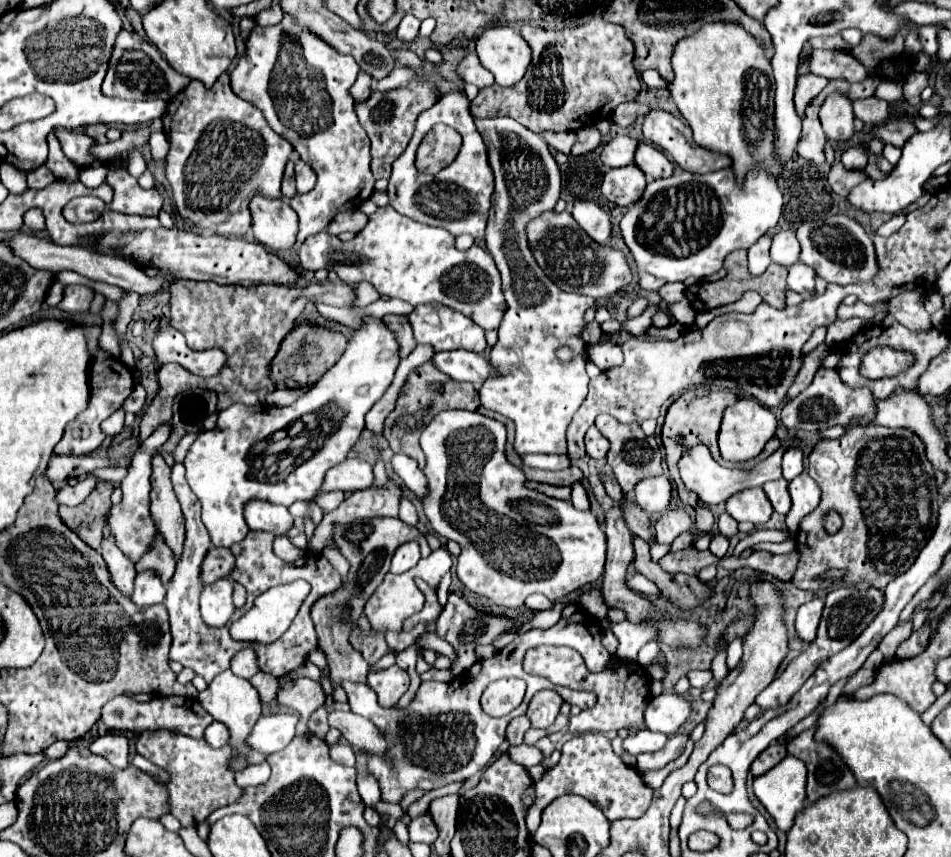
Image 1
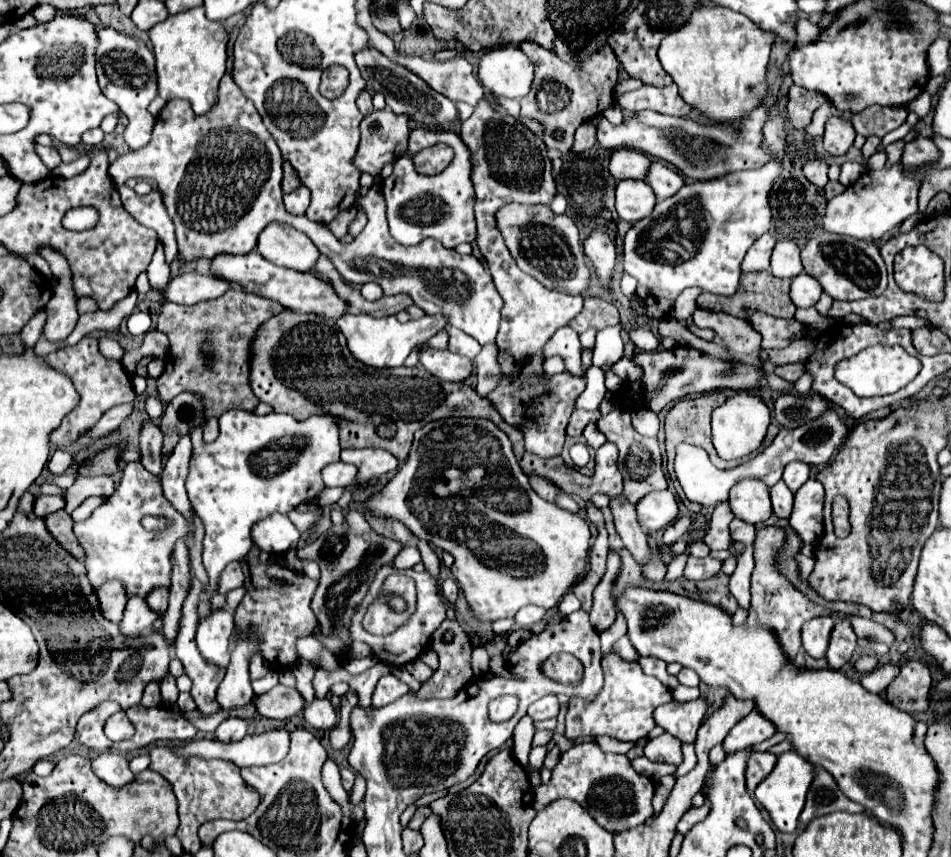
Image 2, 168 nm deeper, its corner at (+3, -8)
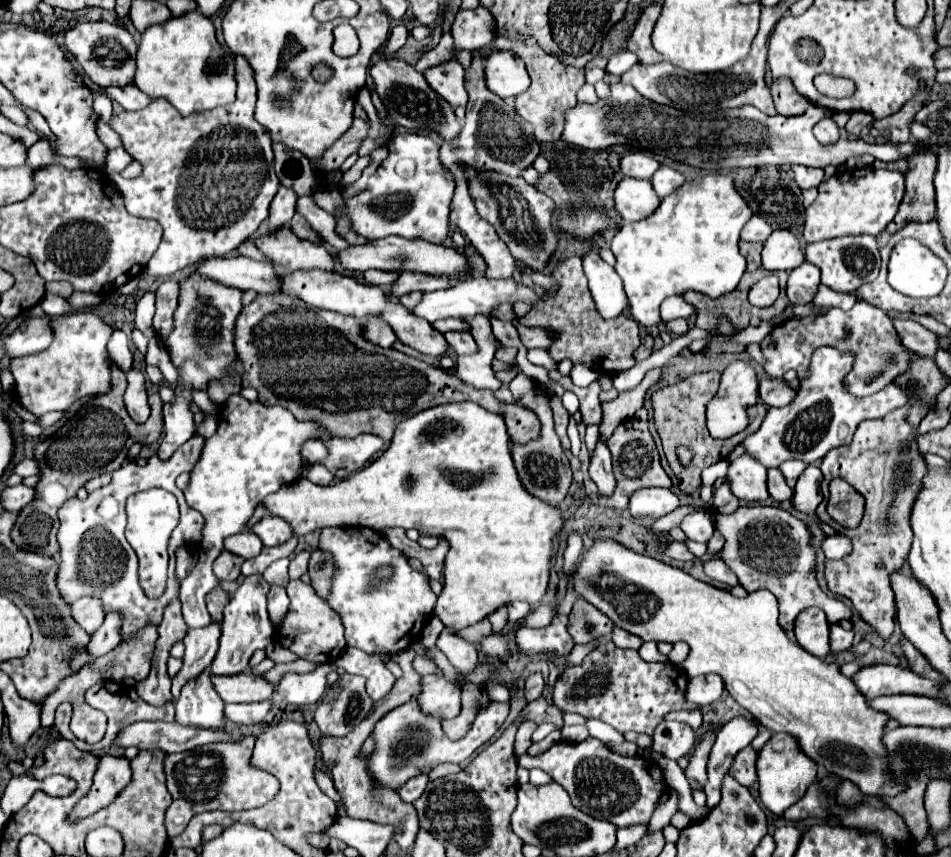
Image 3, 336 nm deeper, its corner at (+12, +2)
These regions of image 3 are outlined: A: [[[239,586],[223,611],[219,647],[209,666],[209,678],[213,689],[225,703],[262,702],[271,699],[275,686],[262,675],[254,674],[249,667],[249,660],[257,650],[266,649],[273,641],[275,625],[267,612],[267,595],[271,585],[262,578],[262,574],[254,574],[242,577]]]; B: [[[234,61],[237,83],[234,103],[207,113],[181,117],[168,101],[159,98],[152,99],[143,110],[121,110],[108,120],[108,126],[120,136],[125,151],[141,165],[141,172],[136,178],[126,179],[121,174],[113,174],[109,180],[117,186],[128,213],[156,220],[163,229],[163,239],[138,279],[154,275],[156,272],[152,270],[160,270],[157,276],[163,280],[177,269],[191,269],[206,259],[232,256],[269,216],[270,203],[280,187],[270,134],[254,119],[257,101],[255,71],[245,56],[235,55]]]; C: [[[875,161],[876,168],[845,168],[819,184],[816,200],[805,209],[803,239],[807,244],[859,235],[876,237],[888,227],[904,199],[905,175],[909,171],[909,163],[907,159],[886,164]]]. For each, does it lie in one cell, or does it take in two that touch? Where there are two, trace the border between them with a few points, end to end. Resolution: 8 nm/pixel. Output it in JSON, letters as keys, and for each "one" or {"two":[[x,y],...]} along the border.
{"A":{"two":[[250,669],[231,674],[210,673]]},"B":"one","C":{"two":[[876,168],[888,168],[904,175]]}}

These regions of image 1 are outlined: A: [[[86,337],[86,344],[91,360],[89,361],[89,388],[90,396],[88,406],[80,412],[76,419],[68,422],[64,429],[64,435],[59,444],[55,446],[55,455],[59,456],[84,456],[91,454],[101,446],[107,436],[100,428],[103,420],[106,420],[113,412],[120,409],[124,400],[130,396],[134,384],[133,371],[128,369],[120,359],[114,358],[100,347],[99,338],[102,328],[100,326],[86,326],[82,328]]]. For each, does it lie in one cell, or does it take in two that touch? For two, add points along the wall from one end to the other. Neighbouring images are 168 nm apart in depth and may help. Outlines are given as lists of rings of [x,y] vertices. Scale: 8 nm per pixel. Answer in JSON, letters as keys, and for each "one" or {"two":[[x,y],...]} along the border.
{"A":"one"}

